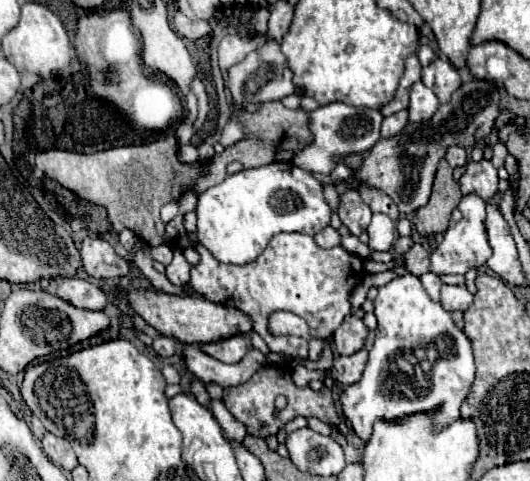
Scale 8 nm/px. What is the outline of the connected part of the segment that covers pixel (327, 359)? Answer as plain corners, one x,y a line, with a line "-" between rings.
329,339
325,340
325,346
319,360
310,363
309,359
297,358
297,363
304,365
309,370
327,370
333,365
333,351

